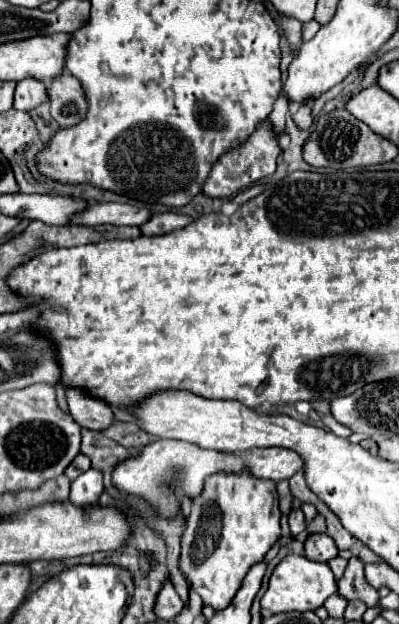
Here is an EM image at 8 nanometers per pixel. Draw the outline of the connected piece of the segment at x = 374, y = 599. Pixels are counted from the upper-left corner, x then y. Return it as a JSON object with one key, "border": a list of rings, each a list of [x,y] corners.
{"border":[[[357,556],[349,558],[349,566],[347,566],[343,578],[337,582],[337,586],[339,586],[339,594],[349,600],[363,600],[367,604],[367,608],[379,606],[379,594],[373,586],[369,586],[365,582],[363,562]]]}

